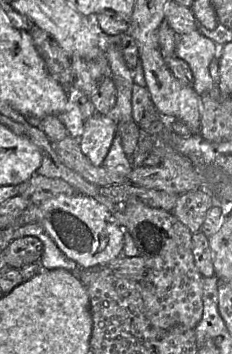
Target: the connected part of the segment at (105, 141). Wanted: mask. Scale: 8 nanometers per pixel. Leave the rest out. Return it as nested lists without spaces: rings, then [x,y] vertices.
[[[95,112],[84,123],[84,132],[80,138],[82,153],[93,165],[103,165],[116,133],[115,120],[111,116]]]

